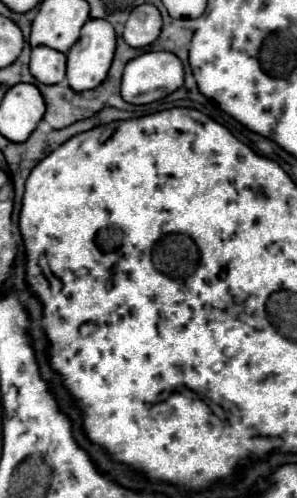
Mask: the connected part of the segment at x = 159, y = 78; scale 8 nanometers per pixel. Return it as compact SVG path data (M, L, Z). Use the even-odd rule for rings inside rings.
M145 52L127 62L121 96L131 104L161 100L183 86L183 64L171 52Z

